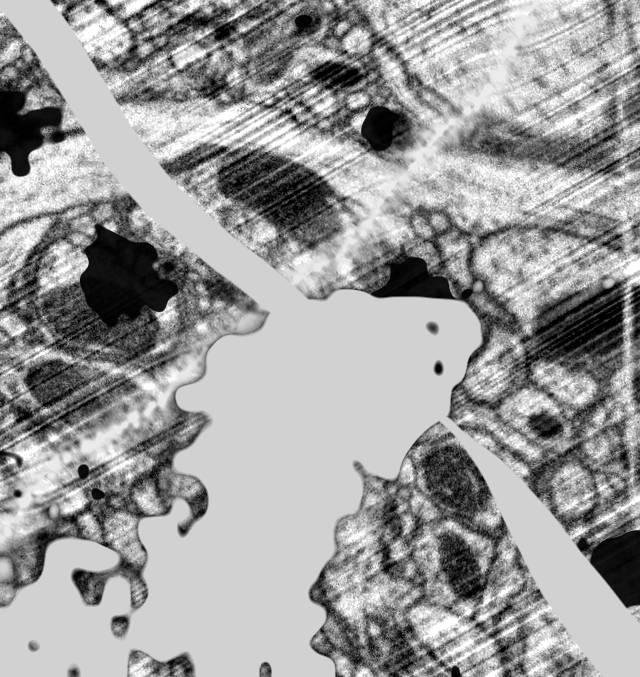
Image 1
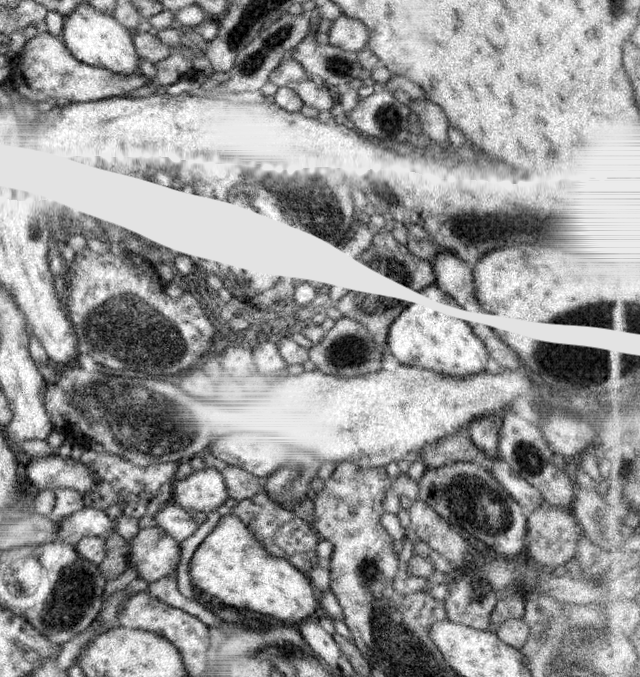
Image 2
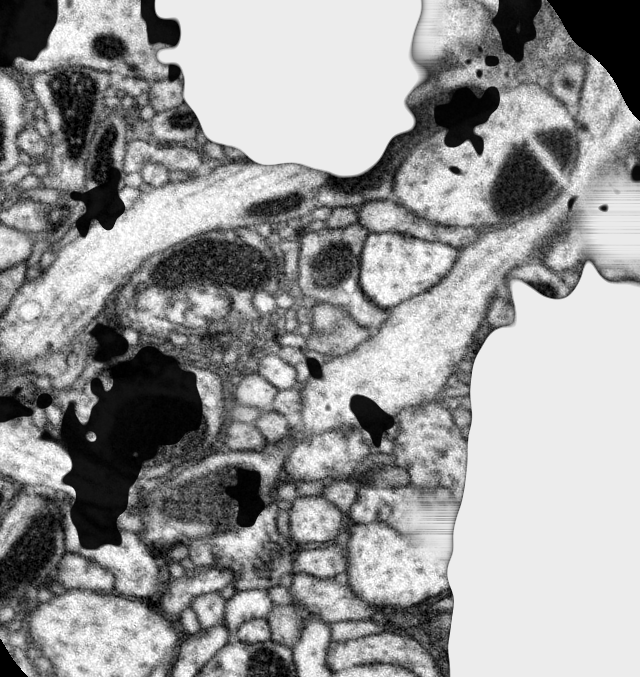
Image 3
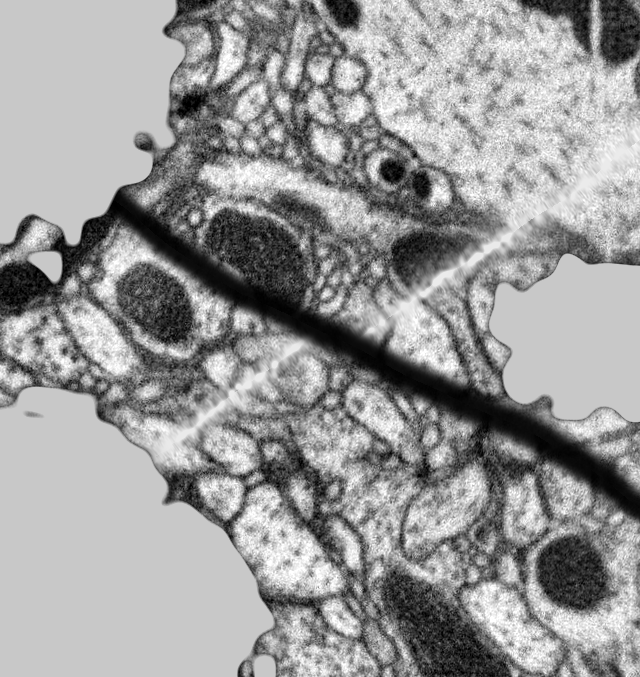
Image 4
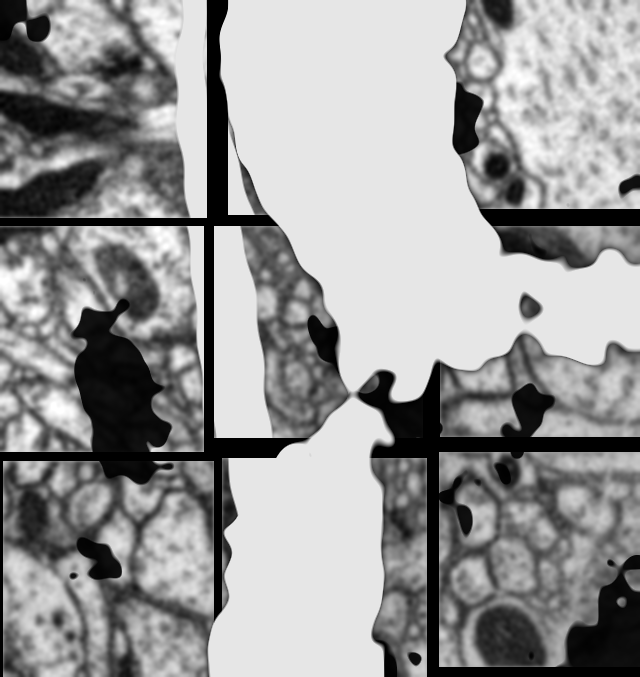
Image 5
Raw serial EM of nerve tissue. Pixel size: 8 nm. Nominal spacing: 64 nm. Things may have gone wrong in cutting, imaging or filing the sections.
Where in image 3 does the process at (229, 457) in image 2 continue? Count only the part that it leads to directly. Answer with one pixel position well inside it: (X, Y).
(334, 454)

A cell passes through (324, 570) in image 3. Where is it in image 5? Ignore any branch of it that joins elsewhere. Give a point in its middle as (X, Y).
(139, 496)

